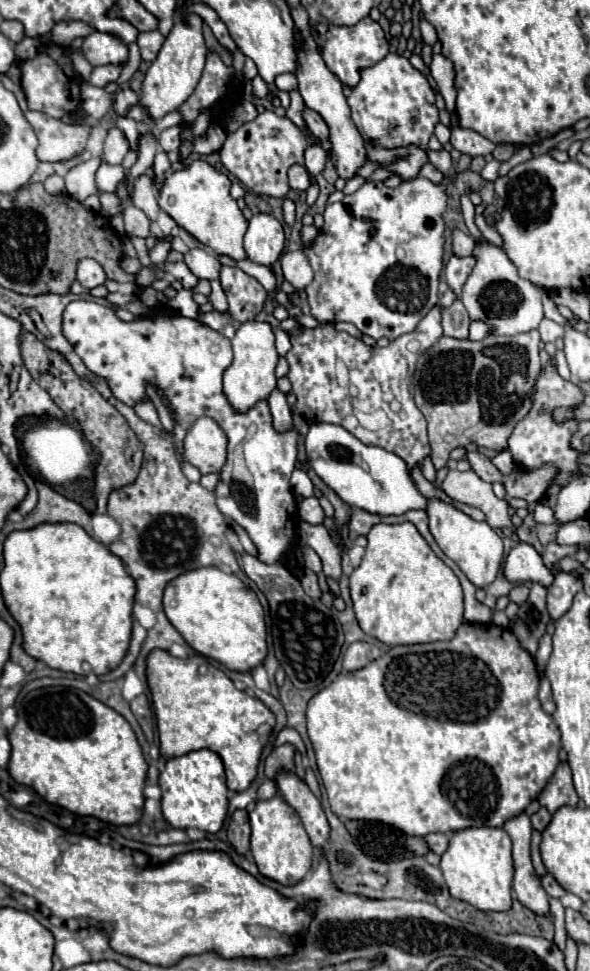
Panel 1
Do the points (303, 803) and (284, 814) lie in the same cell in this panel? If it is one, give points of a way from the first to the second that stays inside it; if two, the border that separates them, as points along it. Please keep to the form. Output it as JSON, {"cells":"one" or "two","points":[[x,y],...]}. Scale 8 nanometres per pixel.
{"cells":"two","points":[[280,795],[300,816],[315,851]]}

